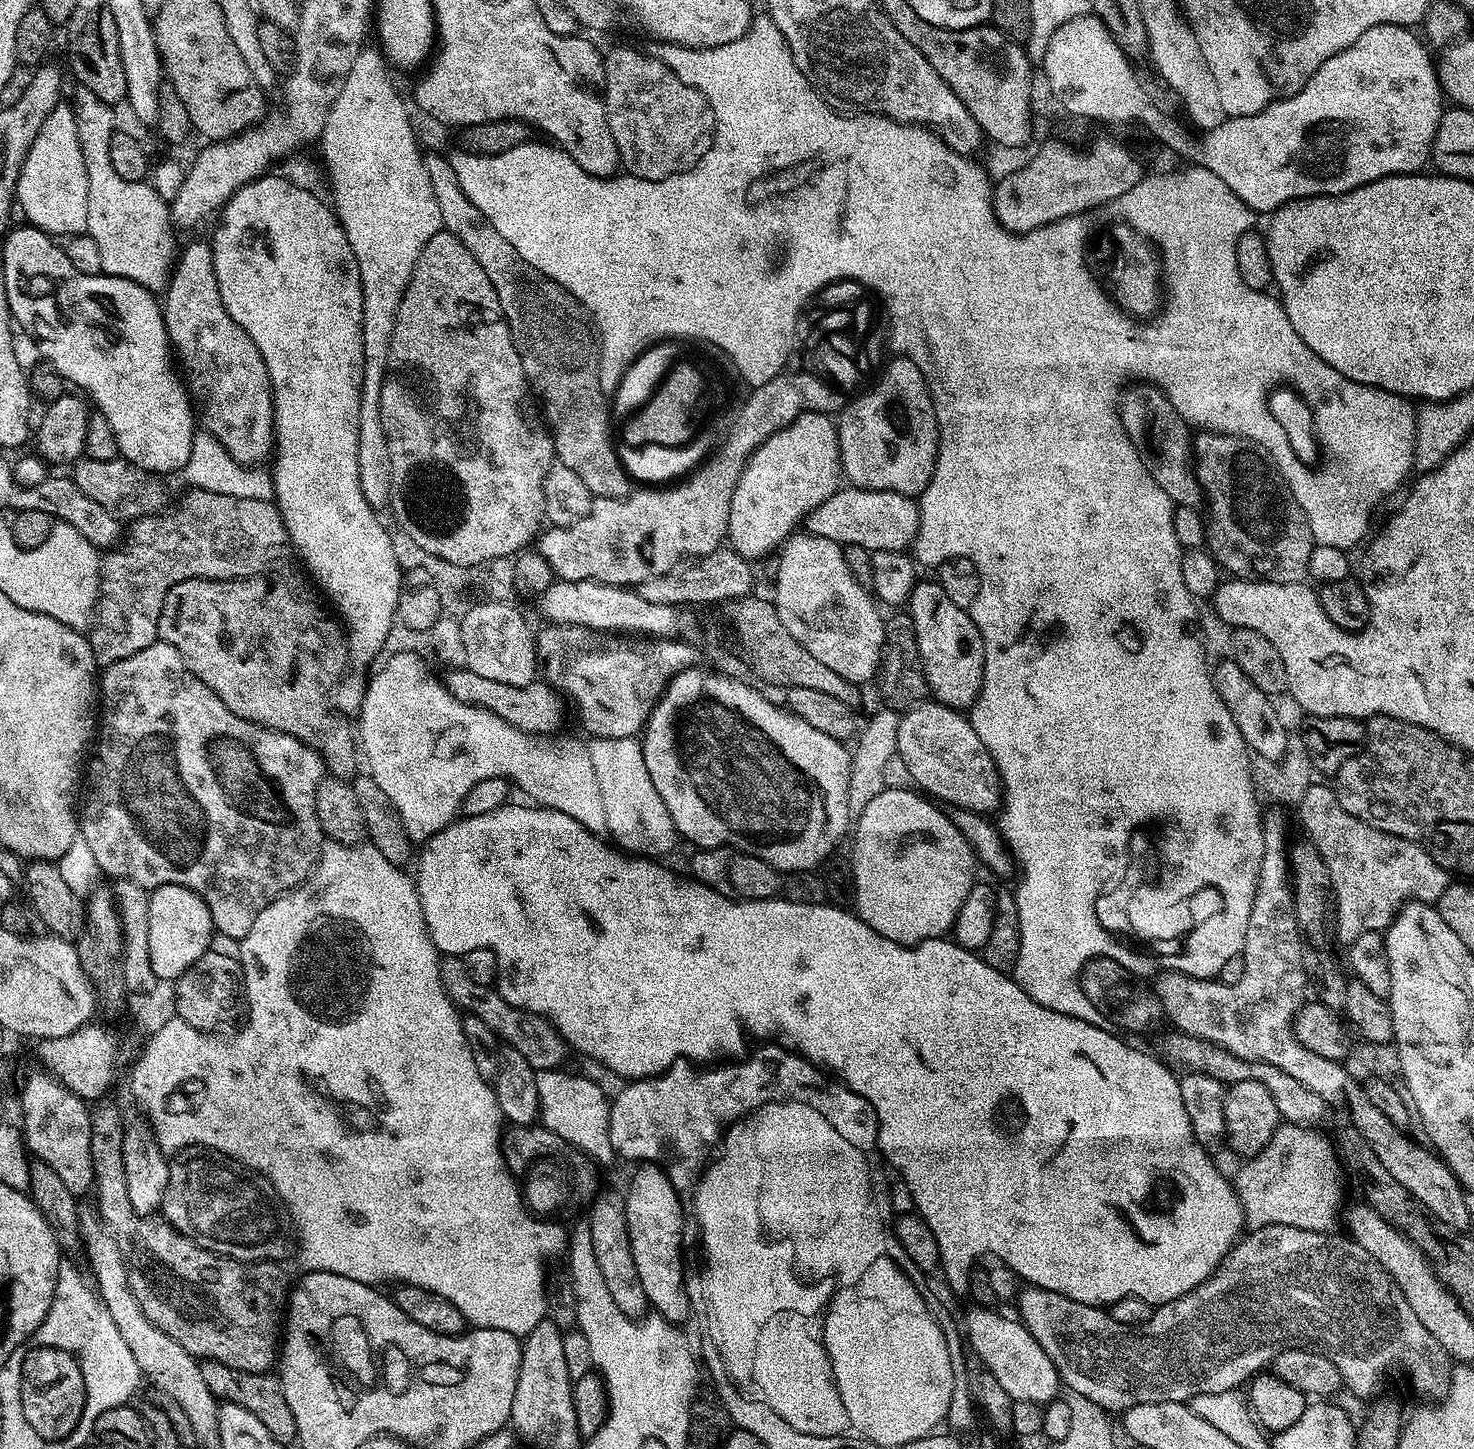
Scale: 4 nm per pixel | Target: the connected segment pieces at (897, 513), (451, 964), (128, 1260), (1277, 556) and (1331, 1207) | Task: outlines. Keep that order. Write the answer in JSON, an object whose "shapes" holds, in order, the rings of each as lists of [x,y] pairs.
{"shapes":[[[[841,486],[822,506],[804,517],[803,527],[816,536],[830,538],[841,546],[857,544],[867,552],[894,550],[903,552],[911,549],[920,525],[920,505],[913,497],[866,490],[855,486]]],[[[448,954],[441,959],[440,977],[446,994],[461,1013],[482,1018],[482,1022],[494,1030],[496,1037],[507,1047],[518,1050],[518,1054],[522,1054],[522,1058],[526,1058],[532,1068],[556,1070],[563,1065],[560,1063],[564,1060],[564,1052],[566,1053],[564,1039],[545,1016],[510,1006],[510,1002],[506,1002],[506,998],[502,998],[495,987],[474,982],[459,955]]],[[[108,1104],[91,1113],[92,1117],[92,1165],[94,1166],[95,1207],[105,1228],[111,1232],[124,1264],[128,1267],[128,1281],[138,1298],[138,1306],[182,1350],[186,1350],[197,1361],[217,1360],[234,1370],[267,1373],[268,1368],[278,1360],[278,1337],[282,1332],[282,1321],[286,1316],[286,1305],[290,1295],[289,1285],[284,1285],[281,1265],[271,1260],[234,1260],[230,1256],[220,1256],[208,1248],[199,1248],[172,1227],[163,1218],[140,1216],[130,1206],[130,1194],[126,1194],[126,1170],[124,1169],[124,1133],[126,1123],[114,1105]]],[[[1200,430],[1195,433],[1192,442],[1192,458],[1203,503],[1208,503],[1204,525],[1206,548],[1221,569],[1236,578],[1255,578],[1279,584],[1303,581],[1308,576],[1310,550],[1314,547],[1314,541],[1306,514],[1302,506],[1298,506],[1284,476],[1272,461],[1272,454],[1262,445],[1241,436]]],[[[1281,1123],[1274,1135],[1272,1135],[1272,1140],[1265,1146],[1258,1155],[1245,1159],[1244,1164],[1240,1169],[1237,1170],[1236,1176],[1234,1175],[1234,1187],[1236,1190],[1236,1196],[1240,1199],[1240,1205],[1244,1211],[1244,1222],[1249,1229],[1255,1230],[1258,1228],[1265,1228],[1266,1226],[1294,1226],[1295,1228],[1301,1228],[1302,1230],[1310,1230],[1311,1232],[1323,1232],[1325,1234],[1331,1233],[1332,1228],[1338,1224],[1338,1217],[1342,1212],[1342,1204],[1340,1208],[1340,1172],[1336,1169],[1336,1160],[1338,1164],[1338,1152],[1334,1147],[1333,1141],[1328,1140],[1326,1137],[1320,1133],[1320,1130],[1316,1128],[1303,1128],[1297,1124],[1285,1124]]]]}

